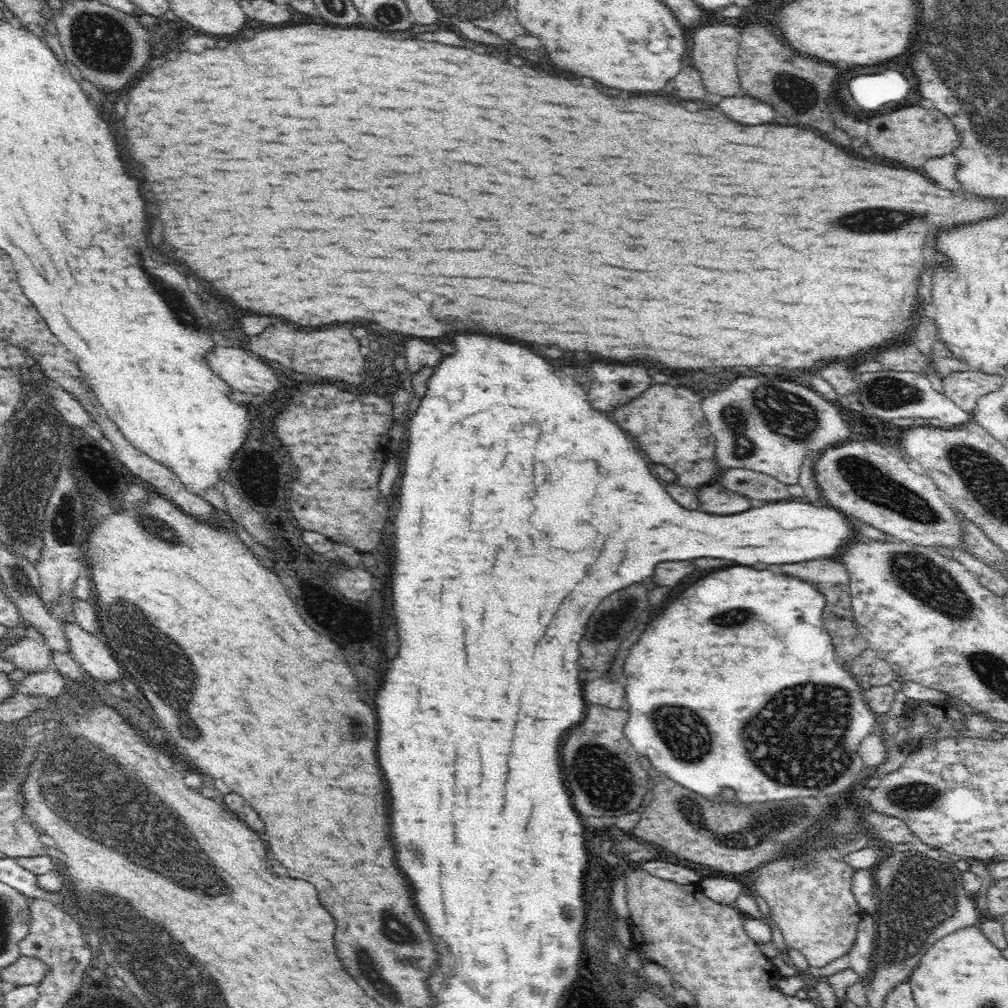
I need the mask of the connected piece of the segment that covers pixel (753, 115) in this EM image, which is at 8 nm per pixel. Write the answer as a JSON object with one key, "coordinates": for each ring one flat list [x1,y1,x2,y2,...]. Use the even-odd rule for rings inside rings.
{"coordinates":[[747,94,736,98,724,98,720,102,720,110,728,118,734,118,734,122,742,122,744,126,760,126,774,122,774,110]]}

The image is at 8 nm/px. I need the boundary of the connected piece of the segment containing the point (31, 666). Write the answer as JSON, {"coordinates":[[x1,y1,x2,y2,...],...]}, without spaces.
{"coordinates":[[22,622,19,632,21,639,2,652,2,660,27,676,52,669,53,650,46,636,29,622]]}

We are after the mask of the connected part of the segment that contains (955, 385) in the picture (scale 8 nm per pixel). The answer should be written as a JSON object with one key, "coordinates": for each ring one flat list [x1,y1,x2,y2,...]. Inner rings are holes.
{"coordinates":[[958,370,942,379,944,394,961,410,970,414,976,409,977,400,985,394,996,392,1004,384,1003,375,982,371]]}

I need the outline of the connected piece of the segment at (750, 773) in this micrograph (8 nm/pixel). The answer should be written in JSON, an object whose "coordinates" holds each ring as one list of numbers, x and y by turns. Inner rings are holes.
{"coordinates":[[732,566,728,570,714,572,706,576,704,580,696,582,694,586,690,586,688,590,684,590,682,598,676,598,664,610,666,616,656,618,648,626,656,630,648,630,646,634,640,636,636,644,632,644,626,664,624,664,624,674,628,680,626,696,632,706,630,722,626,726,625,735,636,748,637,755,650,758,650,762,654,764,654,768,658,768,660,773,712,800,720,798,724,790,734,790,742,802,768,802,768,800,786,800,786,798,796,798,796,796,822,796,822,794,838,794,846,790,850,786,846,782,848,768,854,756,858,754,858,744,874,732,872,726,879,726,880,720,879,716,868,710,868,705,864,704,863,692,858,692,860,687,856,688,856,682,848,678,848,672,836,666,833,639,823,623,826,608,826,595,816,587,815,583,796,578,796,576,774,574,770,570,758,572,746,566],[708,660,712,664,712,670,708,674,708,694,682,694,686,690,692,690,692,686,696,684,700,686,702,676,706,676,708,672],[664,706,688,706,688,710,662,710],[764,708,768,708,768,716,756,716,756,714,762,714]]}

